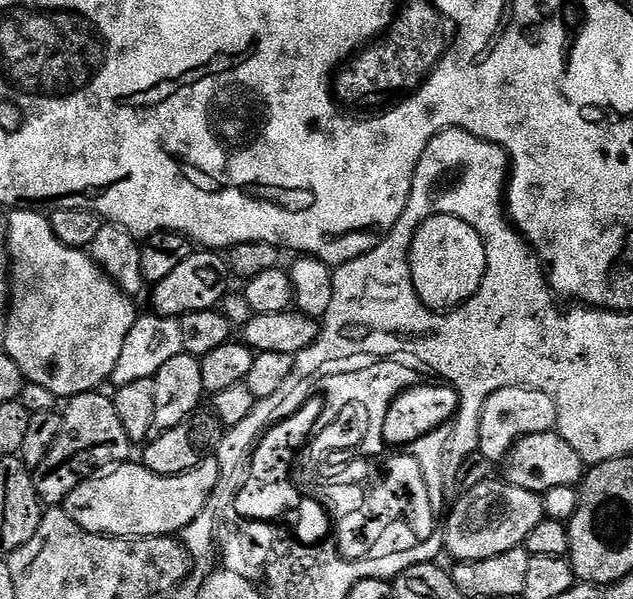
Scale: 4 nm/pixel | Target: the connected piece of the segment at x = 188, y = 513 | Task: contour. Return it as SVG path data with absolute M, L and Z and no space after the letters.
M214 458L200 462L200 466L193 468L191 472L181 472L175 476L165 476L153 472L141 462L123 462L80 482L80 486L76 486L76 490L72 490L72 494L64 504L81 528L101 536L128 536L131 538L135 536L174 536L181 534L206 508L211 497L218 492L216 491L218 479L223 479L223 476L222 467Z

